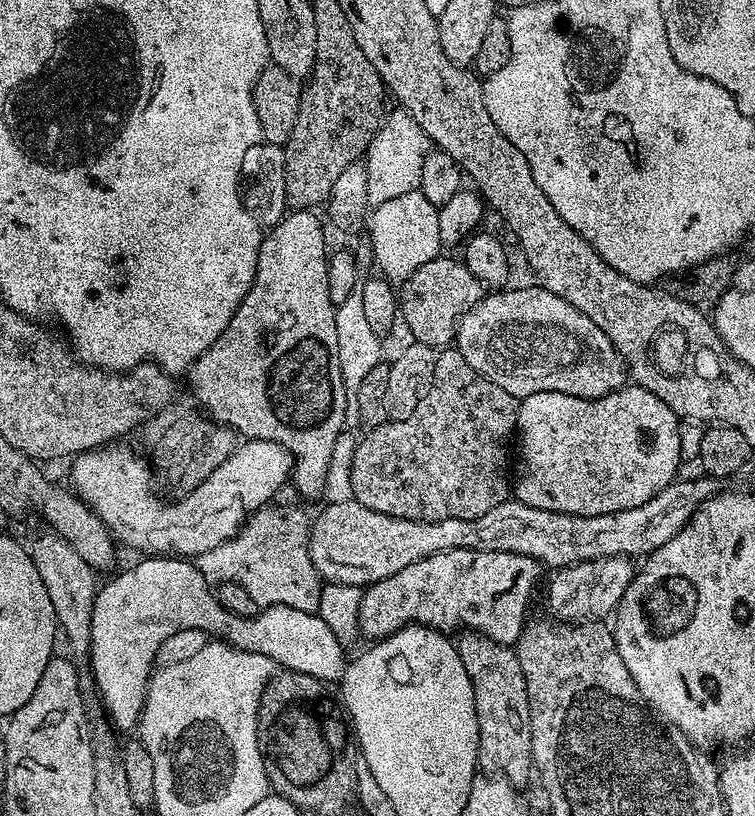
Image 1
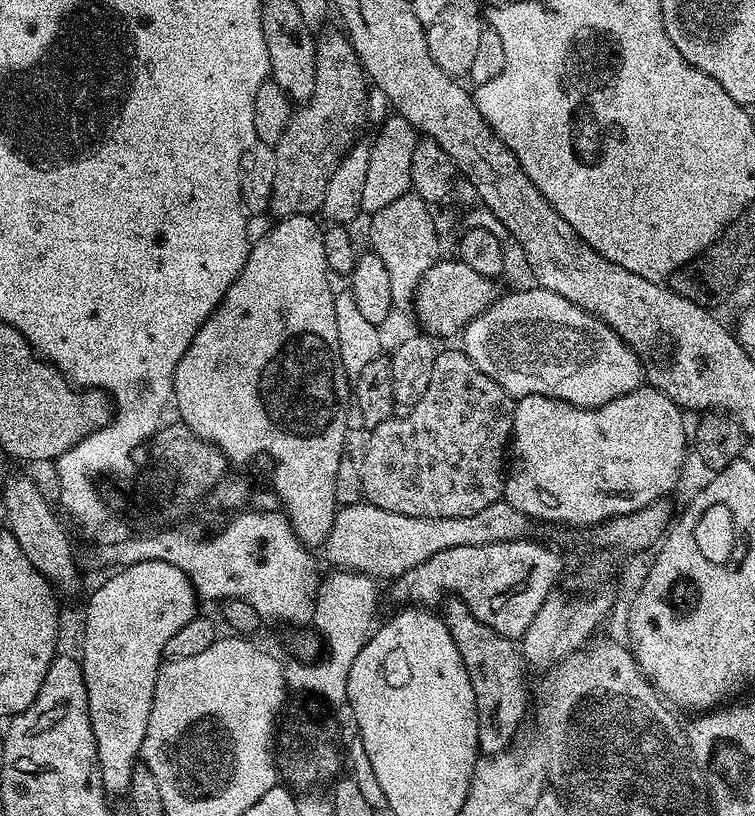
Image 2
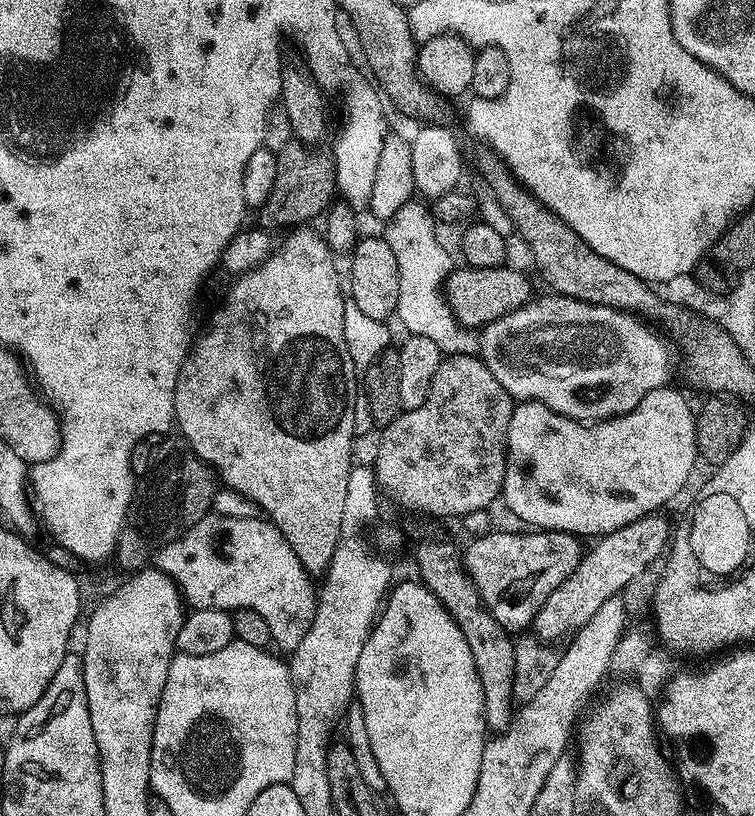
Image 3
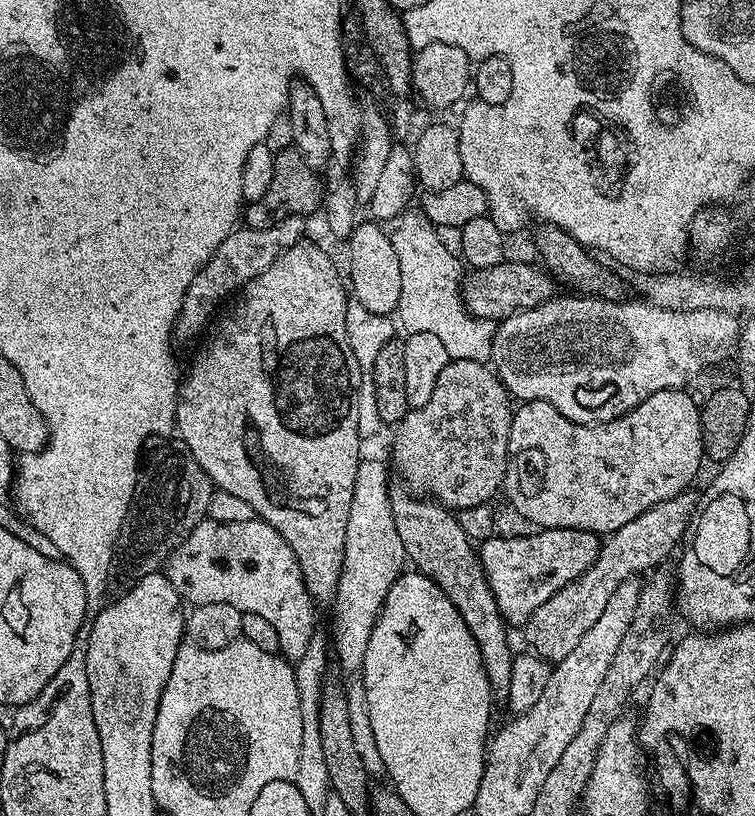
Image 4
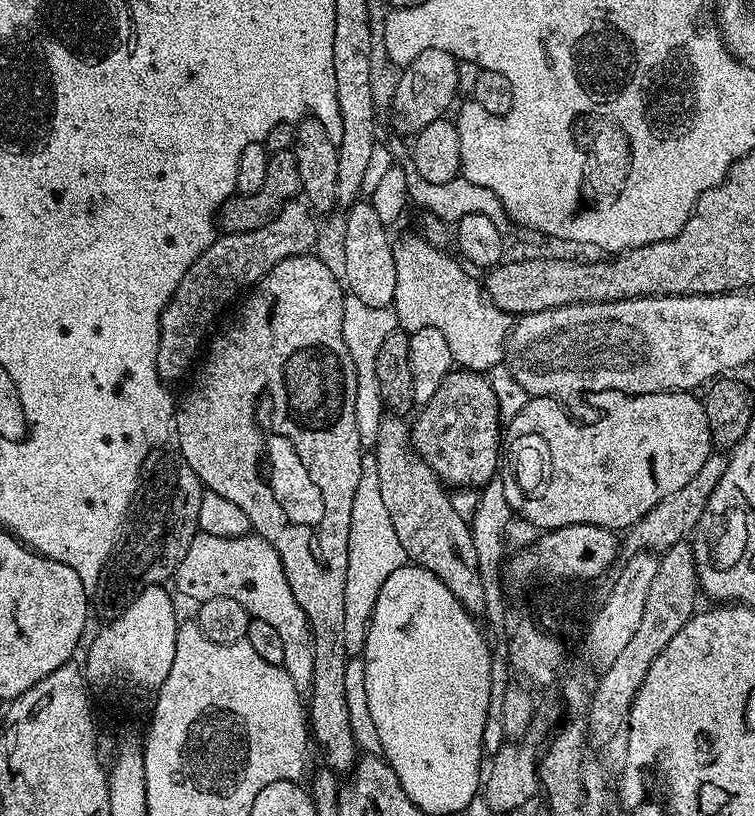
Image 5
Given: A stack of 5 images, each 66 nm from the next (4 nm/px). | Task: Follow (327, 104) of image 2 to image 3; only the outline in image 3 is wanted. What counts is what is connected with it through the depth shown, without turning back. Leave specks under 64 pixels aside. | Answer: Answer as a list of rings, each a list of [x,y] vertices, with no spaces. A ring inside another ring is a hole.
[[[291,142],[276,152],[276,177],[270,198],[259,208],[258,216],[265,229],[291,230],[307,225],[315,216],[323,217],[337,195],[333,157],[315,152],[315,147],[303,142]]]

